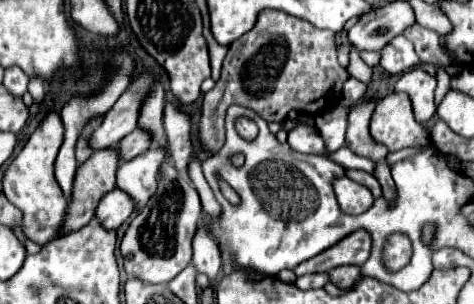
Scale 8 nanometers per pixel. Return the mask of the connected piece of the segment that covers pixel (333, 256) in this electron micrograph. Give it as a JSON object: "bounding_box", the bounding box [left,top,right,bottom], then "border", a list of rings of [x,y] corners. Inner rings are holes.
{"bounding_box":[293,231,371,275],"border":[[[355,231],[341,239],[335,247],[329,251],[323,251],[321,255],[315,255],[313,259],[307,259],[305,263],[297,265],[293,273],[305,275],[305,273],[329,273],[335,267],[341,265],[363,265],[371,251],[371,237],[367,231]]]}

